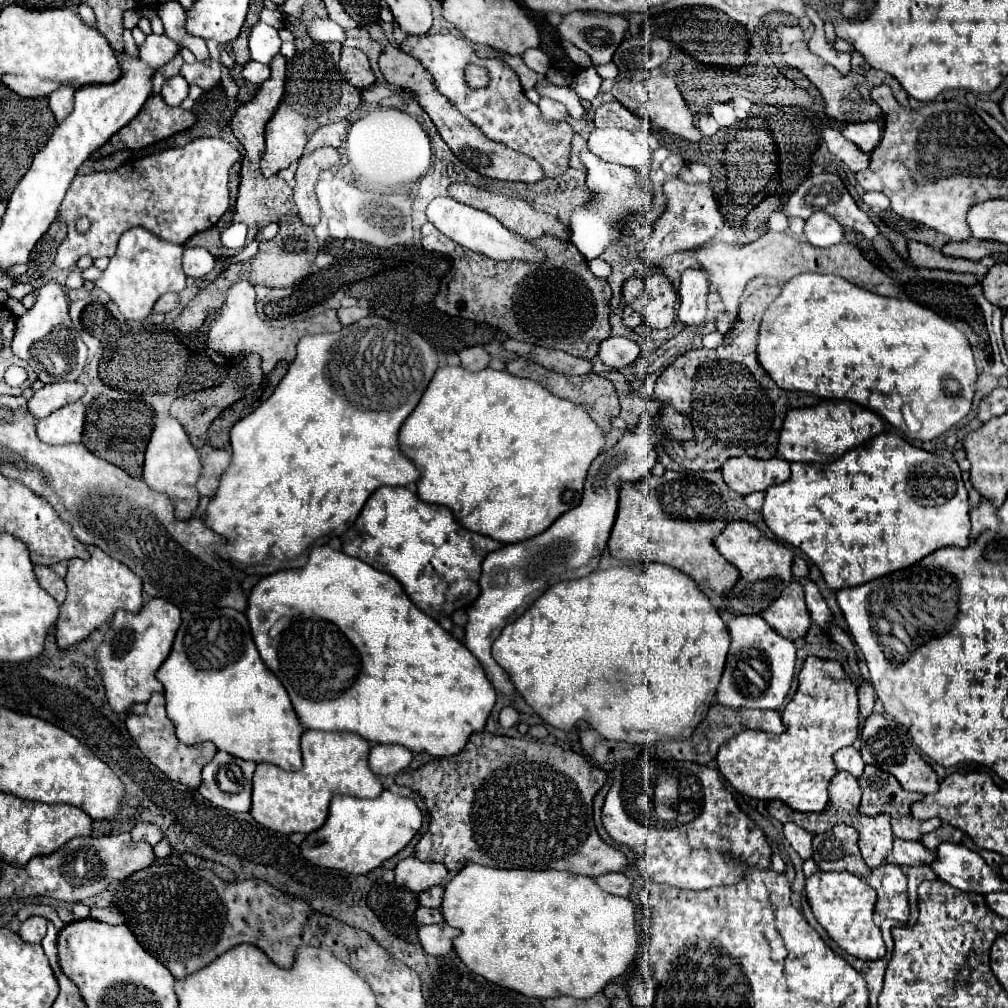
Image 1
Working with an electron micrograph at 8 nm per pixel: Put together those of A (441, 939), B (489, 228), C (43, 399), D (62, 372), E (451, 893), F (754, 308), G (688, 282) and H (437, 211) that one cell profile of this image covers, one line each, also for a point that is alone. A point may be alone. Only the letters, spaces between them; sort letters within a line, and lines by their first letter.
A
B H
C
D
E
F
G

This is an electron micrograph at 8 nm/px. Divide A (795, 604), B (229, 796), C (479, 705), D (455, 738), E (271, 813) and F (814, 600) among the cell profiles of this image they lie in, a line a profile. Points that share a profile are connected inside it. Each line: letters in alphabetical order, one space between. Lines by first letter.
A
B
C D
E
F

